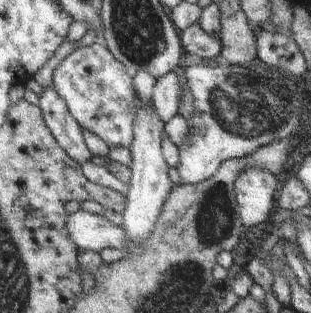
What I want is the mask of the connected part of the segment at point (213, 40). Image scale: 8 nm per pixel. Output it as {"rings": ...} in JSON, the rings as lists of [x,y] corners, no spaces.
{"rings":[[[199,23],[183,30],[181,41],[187,52],[203,59],[210,57],[220,58],[224,49],[221,37],[208,34]]]}

